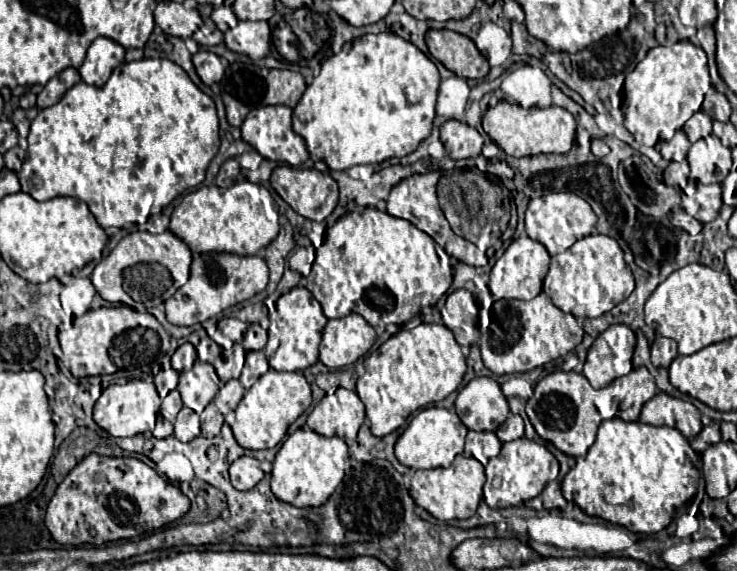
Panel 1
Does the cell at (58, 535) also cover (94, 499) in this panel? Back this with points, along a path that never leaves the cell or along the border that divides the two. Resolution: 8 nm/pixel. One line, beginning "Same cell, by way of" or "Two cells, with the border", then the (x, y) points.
Same cell, by way of (54, 513), (70, 494)

